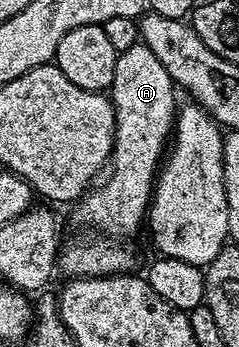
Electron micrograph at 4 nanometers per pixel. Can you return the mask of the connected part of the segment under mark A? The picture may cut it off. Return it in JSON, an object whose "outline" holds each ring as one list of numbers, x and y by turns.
{"outline":[[140,42,132,46,132,50,118,53,116,70,108,89,110,101,114,103,114,148,108,161,110,177,91,187,77,201,75,208,78,209,74,212,74,220,80,227,109,238,95,240,90,236,67,248,65,245,60,252,60,268,67,272,67,277,116,276,133,269,130,268,134,264,133,250,125,248,118,240,136,235,138,227,141,224,143,227,147,219,154,181,172,140,176,119,174,92,176,85,173,78,164,66,160,66,156,54,152,54,146,44]]}

